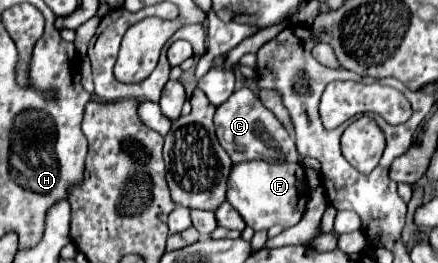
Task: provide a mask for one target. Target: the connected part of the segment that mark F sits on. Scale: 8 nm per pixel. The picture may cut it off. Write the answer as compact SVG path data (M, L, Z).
M251 160L243 164L233 164L229 182L227 182L227 202L235 206L249 228L269 230L271 226L279 224L283 228L295 226L307 206L307 180L303 164L283 164L283 162L263 162Z

